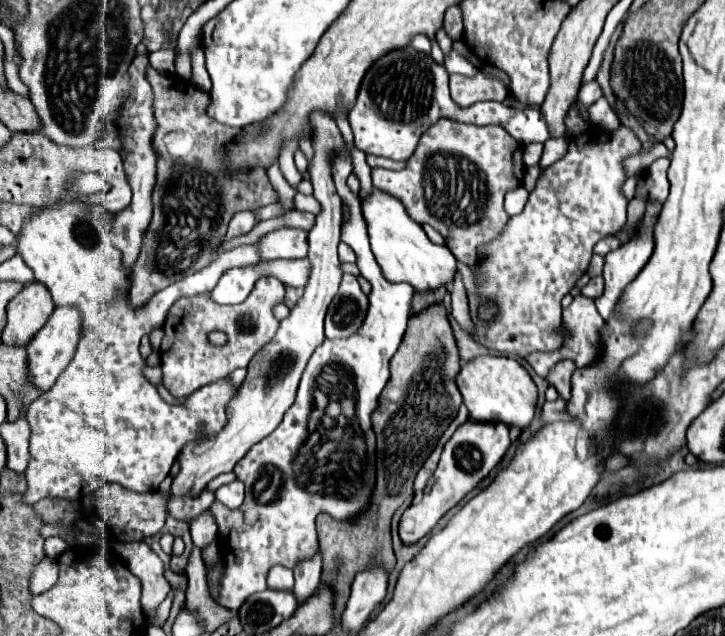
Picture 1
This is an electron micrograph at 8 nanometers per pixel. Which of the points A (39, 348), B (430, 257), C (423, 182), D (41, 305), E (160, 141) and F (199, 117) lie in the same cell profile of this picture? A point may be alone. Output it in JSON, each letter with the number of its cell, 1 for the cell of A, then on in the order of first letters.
{"A":1,"B":2,"C":3,"D":4,"E":5,"F":5}

